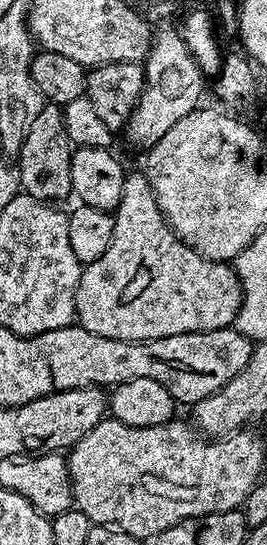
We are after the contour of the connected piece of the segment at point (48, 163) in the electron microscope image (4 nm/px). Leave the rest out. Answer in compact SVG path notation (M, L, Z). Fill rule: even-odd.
M44 105L41 113L37 113L37 121L29 125L29 133L21 145L17 156L17 183L26 194L32 195L34 199L40 199L43 203L55 203L66 195L72 194L71 190L71 153L73 144L70 137L65 133L63 124L63 109L59 105Z

